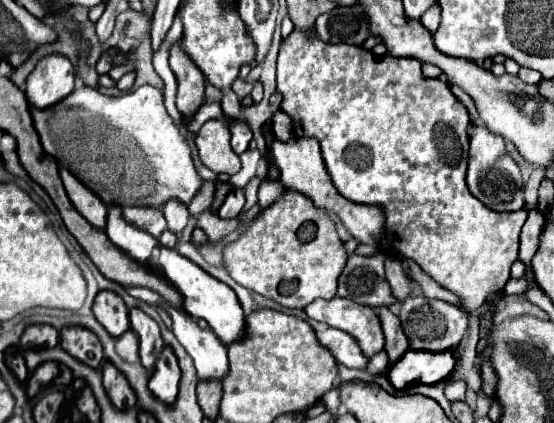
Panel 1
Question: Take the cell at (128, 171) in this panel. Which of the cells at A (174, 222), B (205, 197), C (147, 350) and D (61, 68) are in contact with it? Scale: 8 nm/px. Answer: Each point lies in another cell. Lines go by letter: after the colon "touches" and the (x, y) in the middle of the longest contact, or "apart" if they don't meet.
A: touches (176, 198)
B: touches (196, 191)
C: apart
D: touches (55, 102)

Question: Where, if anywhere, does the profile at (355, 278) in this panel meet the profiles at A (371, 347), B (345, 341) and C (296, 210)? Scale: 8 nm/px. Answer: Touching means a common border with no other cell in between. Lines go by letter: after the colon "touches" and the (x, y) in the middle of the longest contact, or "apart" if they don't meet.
A: touches (355, 302)
B: apart
C: touches (340, 275)

